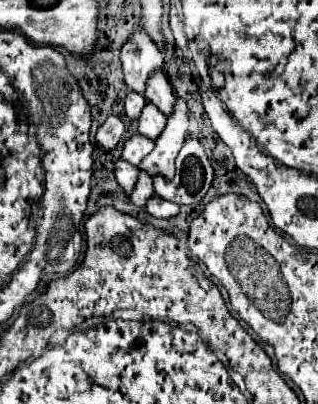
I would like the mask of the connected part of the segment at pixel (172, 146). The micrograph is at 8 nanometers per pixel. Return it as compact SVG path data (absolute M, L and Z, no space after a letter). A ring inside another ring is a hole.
M175 95L175 113L167 117L167 125L159 135L159 141L155 141L155 149L141 161L139 169L147 171L149 175L161 173L171 179L175 173L175 157L183 145L187 129L189 129L187 103L183 97Z

